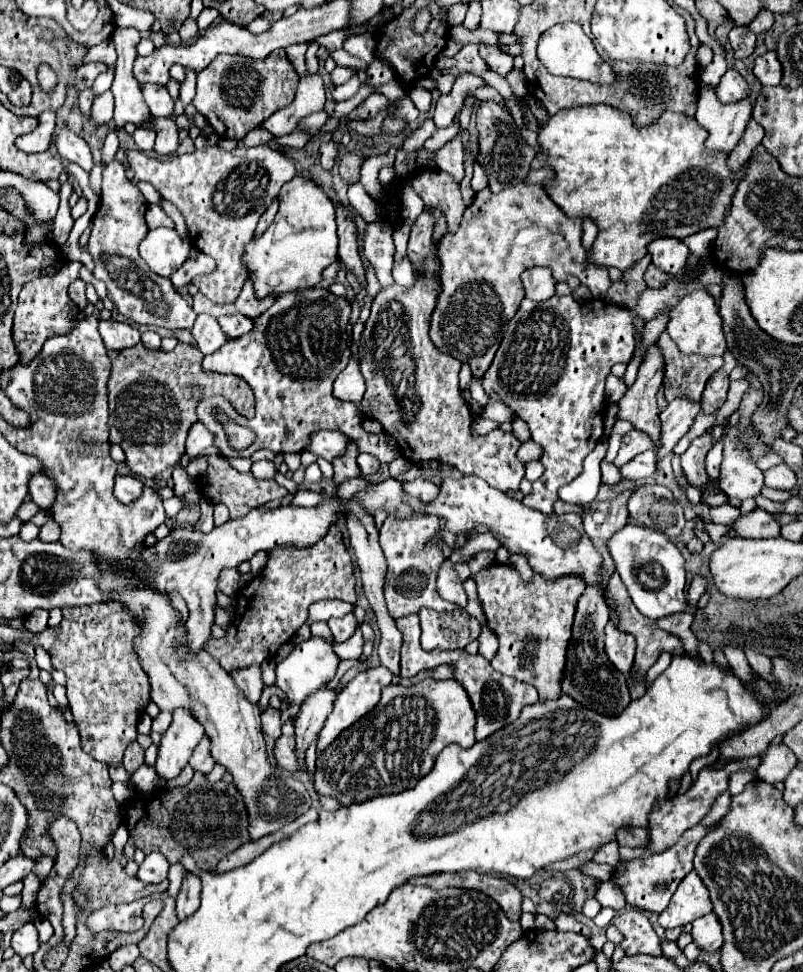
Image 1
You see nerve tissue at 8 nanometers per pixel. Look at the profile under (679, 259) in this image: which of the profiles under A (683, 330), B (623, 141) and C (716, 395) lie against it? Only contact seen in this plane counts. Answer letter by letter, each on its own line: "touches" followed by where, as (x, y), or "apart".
A: apart
B: touches (662, 237)
C: apart

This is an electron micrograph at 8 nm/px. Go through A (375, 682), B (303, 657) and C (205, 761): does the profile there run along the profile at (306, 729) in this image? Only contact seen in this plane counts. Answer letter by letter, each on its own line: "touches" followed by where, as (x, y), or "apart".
A: touches (327, 718)
B: touches (312, 693)
C: apart

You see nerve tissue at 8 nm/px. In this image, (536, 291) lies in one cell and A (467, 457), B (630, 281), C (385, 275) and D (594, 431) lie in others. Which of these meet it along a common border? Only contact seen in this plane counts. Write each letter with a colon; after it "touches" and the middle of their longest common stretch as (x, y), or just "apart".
A: apart
B: apart
C: apart
D: touches (541, 300)

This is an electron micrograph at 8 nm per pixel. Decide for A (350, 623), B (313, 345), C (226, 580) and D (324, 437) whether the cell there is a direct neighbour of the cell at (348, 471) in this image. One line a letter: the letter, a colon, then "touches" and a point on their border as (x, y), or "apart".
A: apart
B: touches (355, 443)
C: apart
D: touches (340, 453)

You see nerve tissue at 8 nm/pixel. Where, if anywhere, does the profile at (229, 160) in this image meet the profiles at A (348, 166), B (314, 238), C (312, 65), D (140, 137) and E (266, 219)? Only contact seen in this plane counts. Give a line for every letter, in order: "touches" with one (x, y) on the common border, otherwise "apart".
A: apart
B: touches (244, 261)
C: apart
D: touches (144, 151)
E: touches (260, 217)

